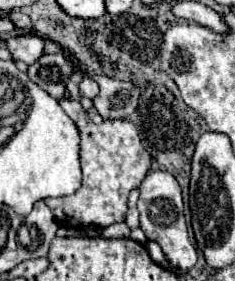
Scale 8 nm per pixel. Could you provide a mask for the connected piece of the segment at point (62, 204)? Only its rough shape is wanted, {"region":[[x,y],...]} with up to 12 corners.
{"region":[[59,105],[81,135],[83,185],[45,199],[67,229],[125,221],[151,155],[127,119],[95,125]]}

